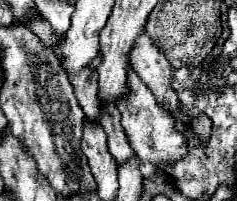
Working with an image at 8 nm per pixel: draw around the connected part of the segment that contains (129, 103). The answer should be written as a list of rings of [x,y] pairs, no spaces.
[[[132,69],[128,73],[128,87],[130,87],[130,91],[128,91],[126,99],[120,99],[120,103],[116,107],[122,113],[122,127],[128,135],[132,149],[136,151],[138,159],[142,163],[160,165],[160,163],[174,163],[176,159],[182,159],[184,155],[188,155],[188,143],[184,141],[184,135],[174,129],[172,115],[168,115],[168,111],[164,111],[156,103],[152,91],[140,81],[140,77]]]

